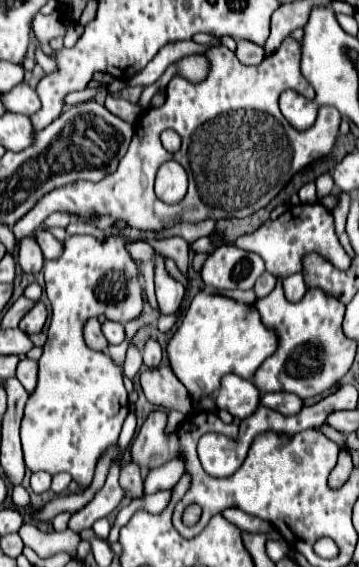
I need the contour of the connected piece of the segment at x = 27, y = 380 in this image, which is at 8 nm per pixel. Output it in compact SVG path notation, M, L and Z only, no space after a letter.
M22 358L16 370L16 378L22 382L22 386L28 392L34 392L36 388L36 378L38 378L38 362L30 358Z

